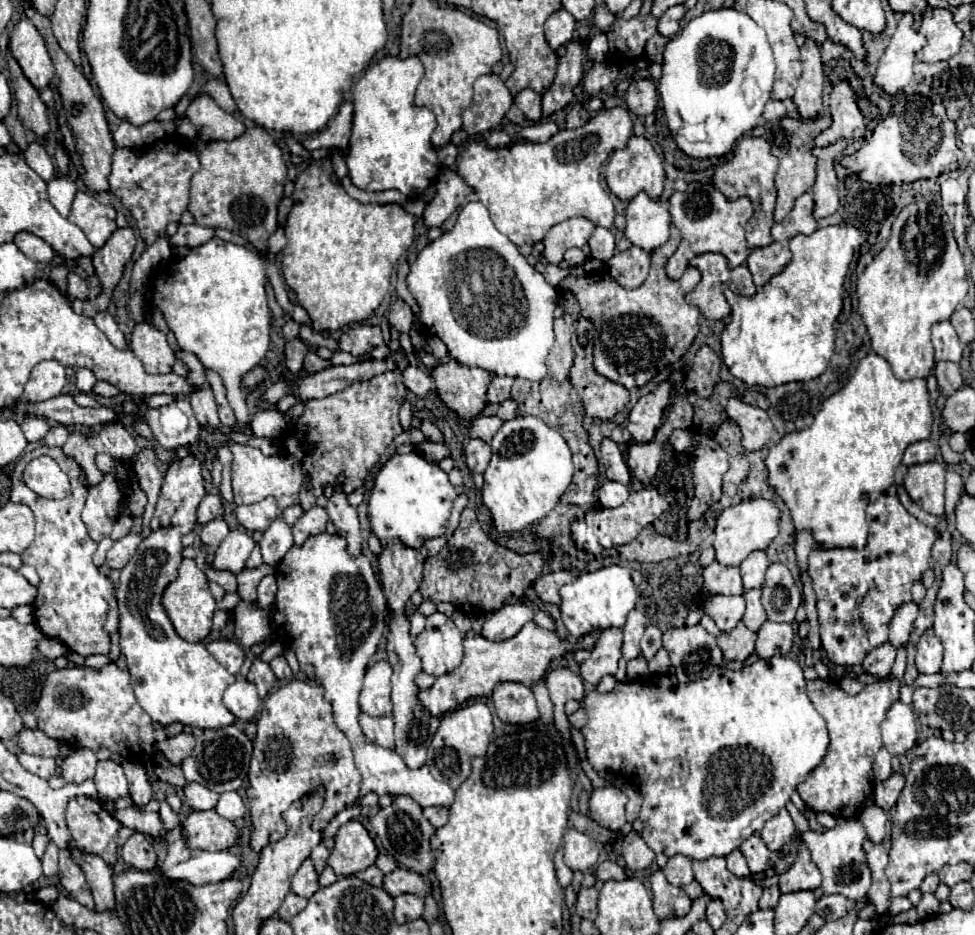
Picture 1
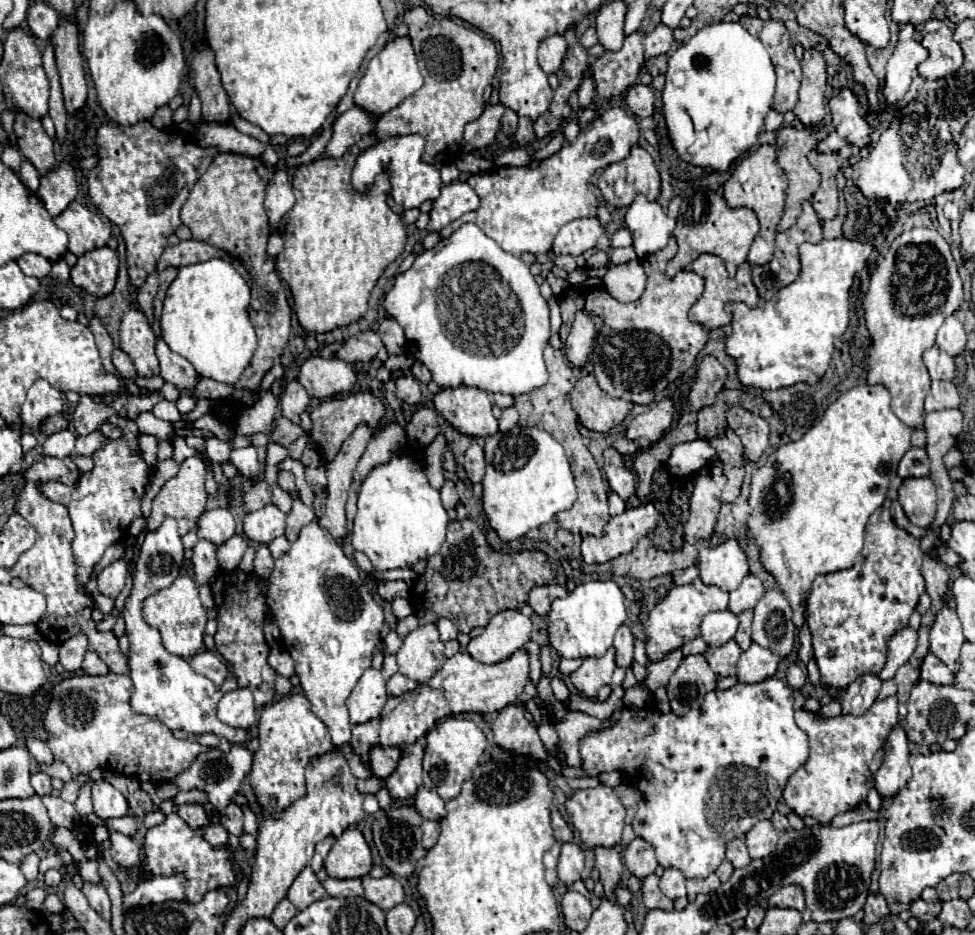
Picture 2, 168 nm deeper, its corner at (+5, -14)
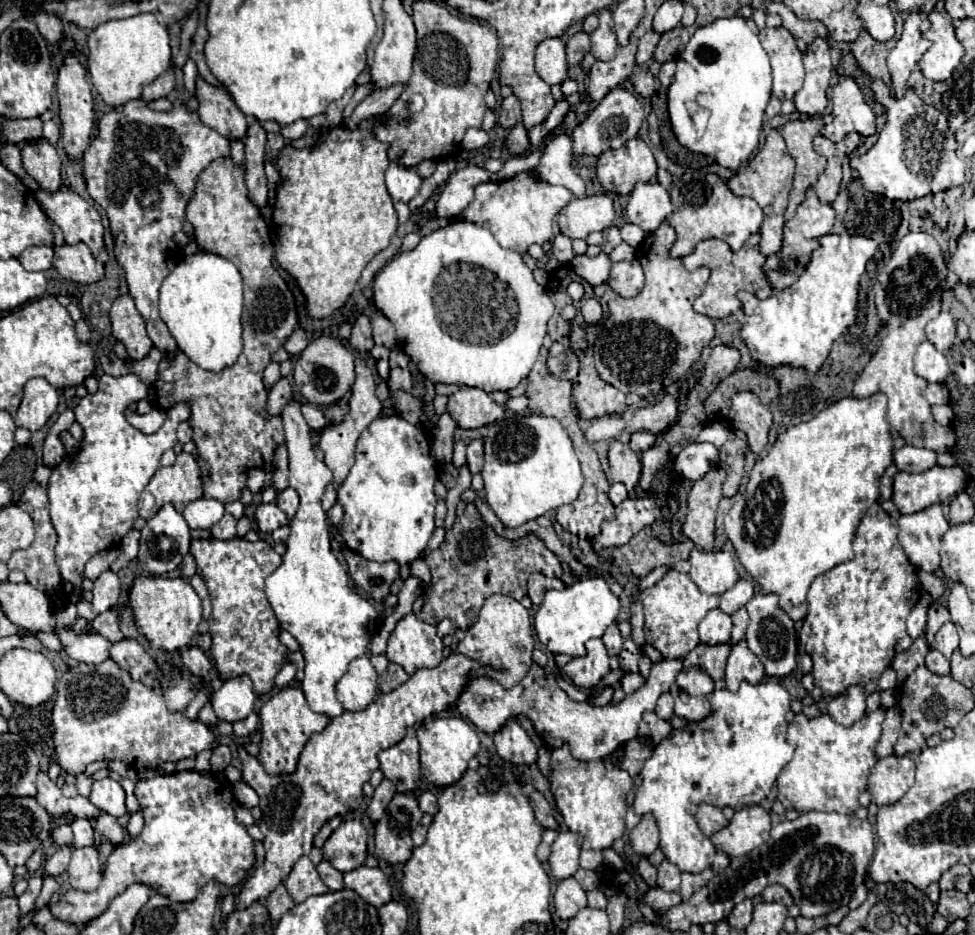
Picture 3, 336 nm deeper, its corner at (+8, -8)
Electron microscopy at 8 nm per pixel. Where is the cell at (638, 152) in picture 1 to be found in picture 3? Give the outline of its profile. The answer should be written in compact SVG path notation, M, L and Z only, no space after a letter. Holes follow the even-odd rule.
M630 139L620 149L608 149L600 155L596 177L608 193L628 195L640 181L656 181L656 161L642 139Z

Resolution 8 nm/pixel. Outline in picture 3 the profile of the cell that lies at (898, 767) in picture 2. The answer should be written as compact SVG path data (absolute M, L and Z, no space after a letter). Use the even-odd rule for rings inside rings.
M908 755L880 759L868 777L868 793L876 805L890 805L904 797L914 783L916 765Z

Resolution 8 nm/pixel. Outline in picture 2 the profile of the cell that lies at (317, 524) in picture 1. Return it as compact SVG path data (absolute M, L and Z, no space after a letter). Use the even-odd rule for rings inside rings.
M293 499L293 507L287 513L287 527L285 527L285 537L293 543L299 537L299 531L315 519L315 513L311 507L307 507L301 499Z

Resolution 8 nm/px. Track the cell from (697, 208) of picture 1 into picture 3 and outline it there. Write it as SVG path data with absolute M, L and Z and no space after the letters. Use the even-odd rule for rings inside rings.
M712 173L686 175L670 189L670 197L676 203L676 207L682 207L668 217L668 223L674 227L678 235L676 243L670 249L672 257L686 257L702 239L722 239L730 245L732 251L738 251L752 233L758 233L762 225L760 205L750 197L736 197L728 189L728 185Z

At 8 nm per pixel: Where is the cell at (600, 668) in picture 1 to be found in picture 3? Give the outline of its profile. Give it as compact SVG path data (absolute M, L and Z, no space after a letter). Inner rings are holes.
M590 639L586 643L588 653L584 657L574 657L562 671L574 681L580 689L592 689L600 679L610 671L608 653L602 639Z

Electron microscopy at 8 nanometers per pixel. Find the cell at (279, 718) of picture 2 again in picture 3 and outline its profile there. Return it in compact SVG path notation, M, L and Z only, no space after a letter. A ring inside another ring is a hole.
M286 687L280 689L278 693L274 693L260 709L260 733L262 733L262 741L260 741L260 755L258 761L262 763L262 767L266 769L266 773L272 775L288 775L296 771L298 765L298 757L306 745L306 741L310 739L310 735L324 731L324 727L328 725L328 717L314 713L306 699L302 689L298 687Z

